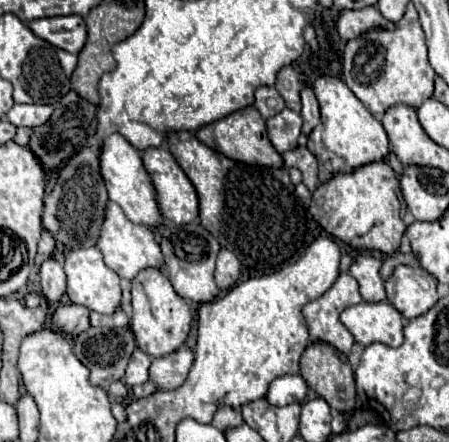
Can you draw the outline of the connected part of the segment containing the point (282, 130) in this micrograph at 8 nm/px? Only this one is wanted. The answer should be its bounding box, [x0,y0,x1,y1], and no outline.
[266,107,302,153]

